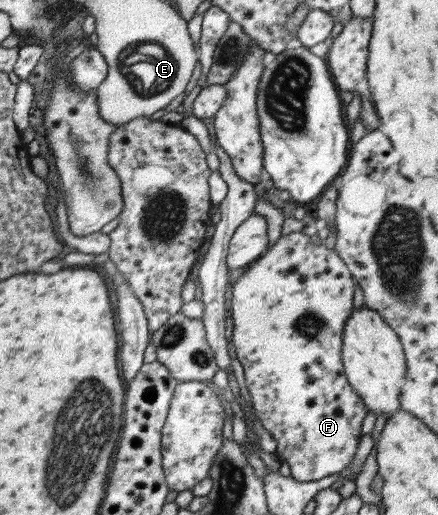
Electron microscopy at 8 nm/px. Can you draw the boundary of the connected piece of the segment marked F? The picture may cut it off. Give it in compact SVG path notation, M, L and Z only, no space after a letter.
M291 232L281 235L265 251L246 267L235 273L231 287L230 316L233 319L232 344L235 345L236 357L243 366L247 391L251 395L255 413L263 427L277 440L276 454L282 461L289 464L291 477L298 482L312 482L323 479L325 476L333 475L344 470L355 457L361 436L361 424L367 415L368 409L361 396L351 387L347 376L343 371L341 357L342 331L346 319L351 315L353 307L353 296L356 281L352 277L350 269L343 263L335 249L329 249L324 243L317 245L311 238L302 232Z

